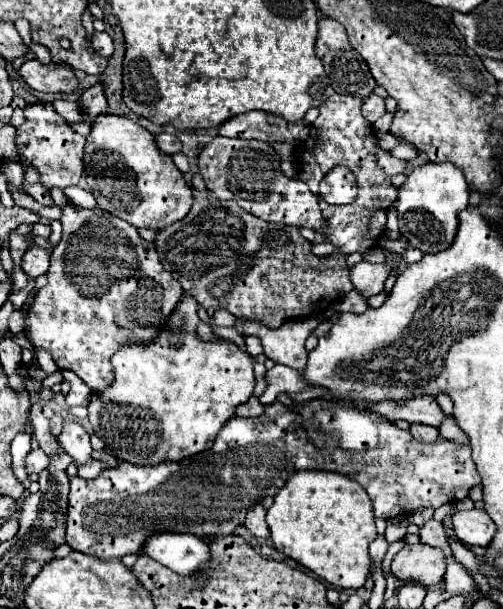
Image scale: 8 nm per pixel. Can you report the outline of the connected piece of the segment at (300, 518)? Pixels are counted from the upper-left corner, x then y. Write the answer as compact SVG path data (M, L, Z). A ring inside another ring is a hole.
M296 471L274 497L266 523L274 547L342 589L360 589L368 577L368 545L378 537L368 493L332 471Z

